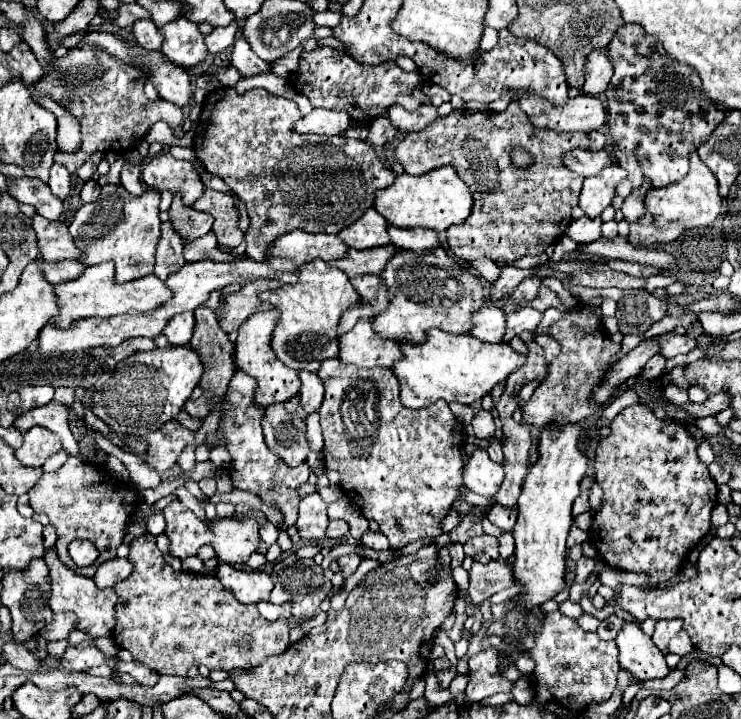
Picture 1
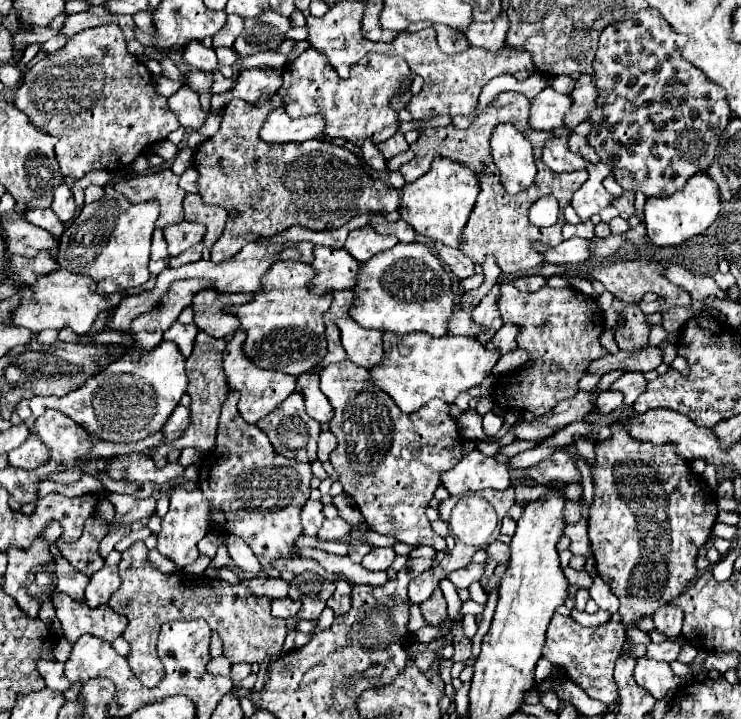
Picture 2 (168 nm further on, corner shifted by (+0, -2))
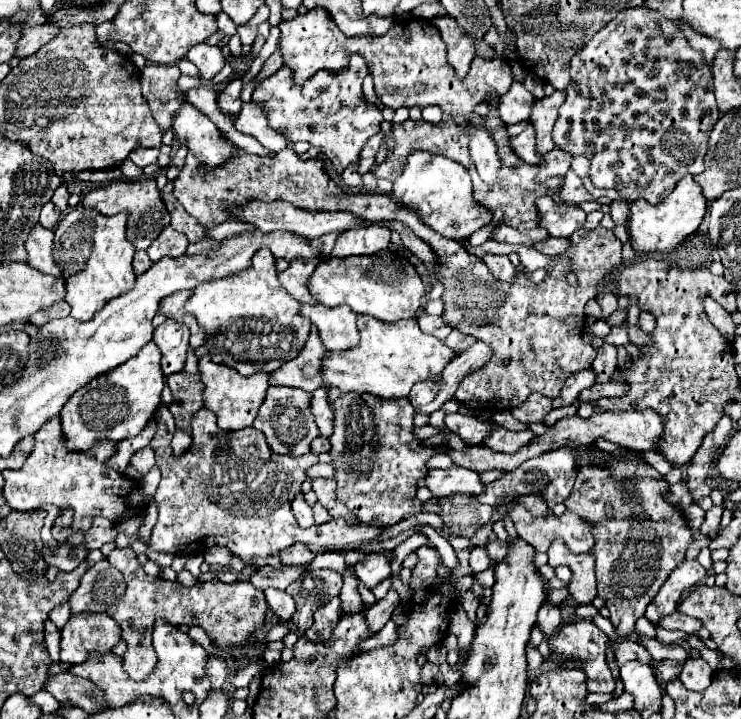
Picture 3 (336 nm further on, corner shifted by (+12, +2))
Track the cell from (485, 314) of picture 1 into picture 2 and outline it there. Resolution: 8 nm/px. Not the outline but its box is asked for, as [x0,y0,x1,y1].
[448,310,484,338]

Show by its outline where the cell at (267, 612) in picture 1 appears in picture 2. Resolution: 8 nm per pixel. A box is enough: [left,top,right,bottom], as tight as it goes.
[272,598,300,618]

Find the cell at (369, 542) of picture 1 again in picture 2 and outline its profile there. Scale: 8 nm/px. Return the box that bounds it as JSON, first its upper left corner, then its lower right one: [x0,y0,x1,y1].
[362,548,394,570]

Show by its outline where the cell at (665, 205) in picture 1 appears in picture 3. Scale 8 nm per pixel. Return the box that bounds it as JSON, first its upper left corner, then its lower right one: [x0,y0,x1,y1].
[628,176,706,254]

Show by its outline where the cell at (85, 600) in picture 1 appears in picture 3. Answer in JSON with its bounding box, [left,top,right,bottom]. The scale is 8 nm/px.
[60,614,120,664]

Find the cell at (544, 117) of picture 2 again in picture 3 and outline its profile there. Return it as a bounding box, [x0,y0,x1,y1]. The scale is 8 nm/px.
[498,82,534,124]

